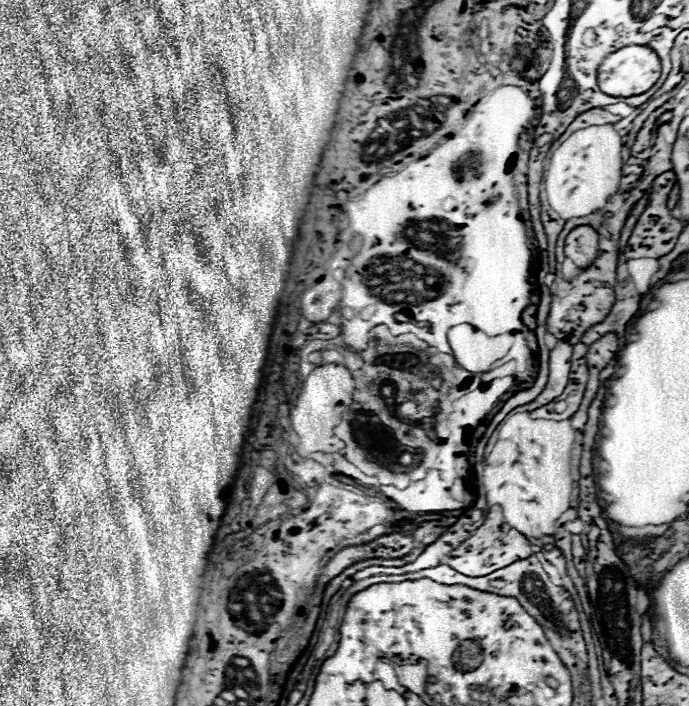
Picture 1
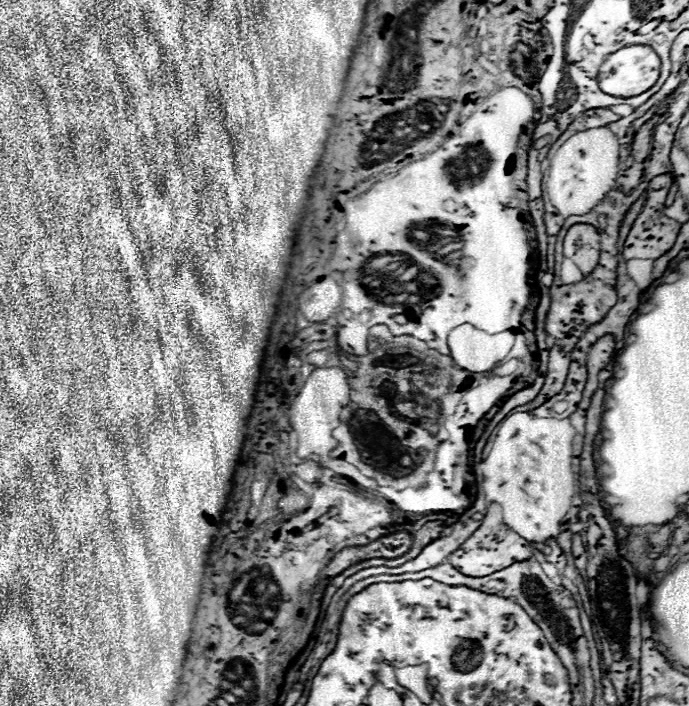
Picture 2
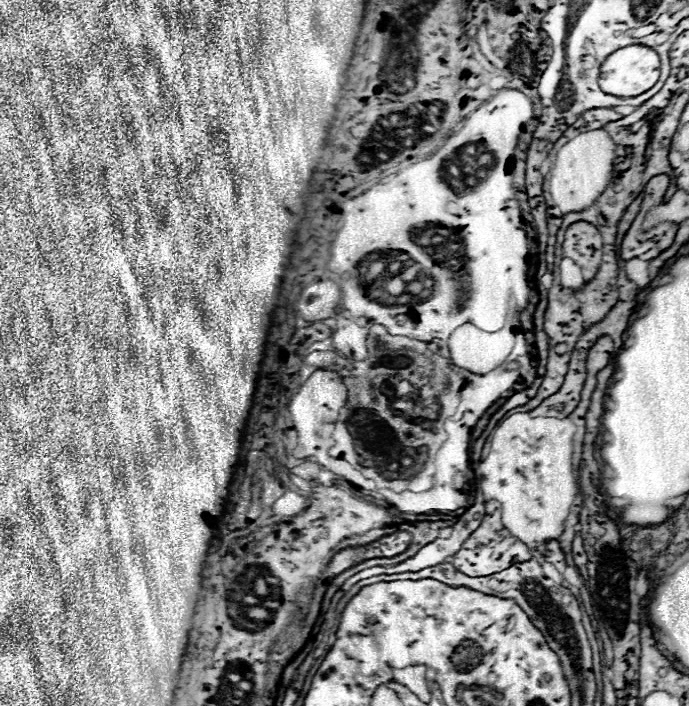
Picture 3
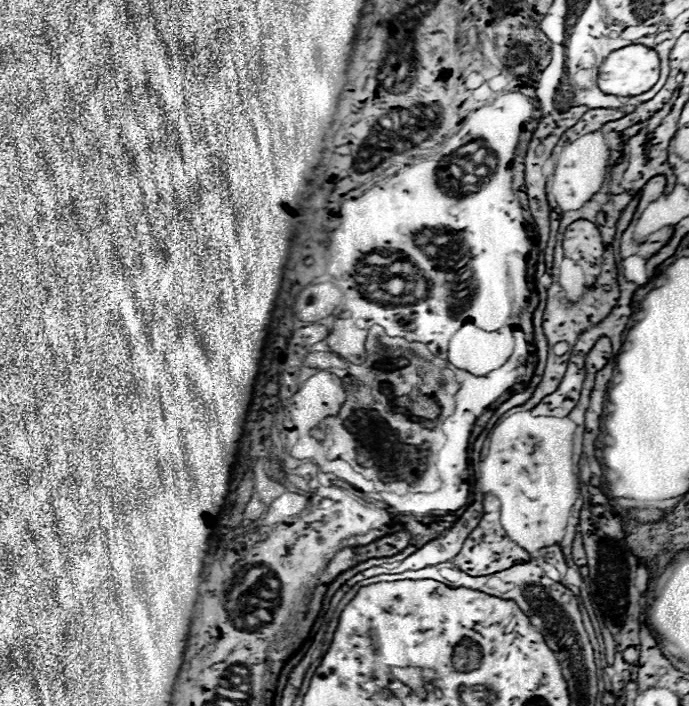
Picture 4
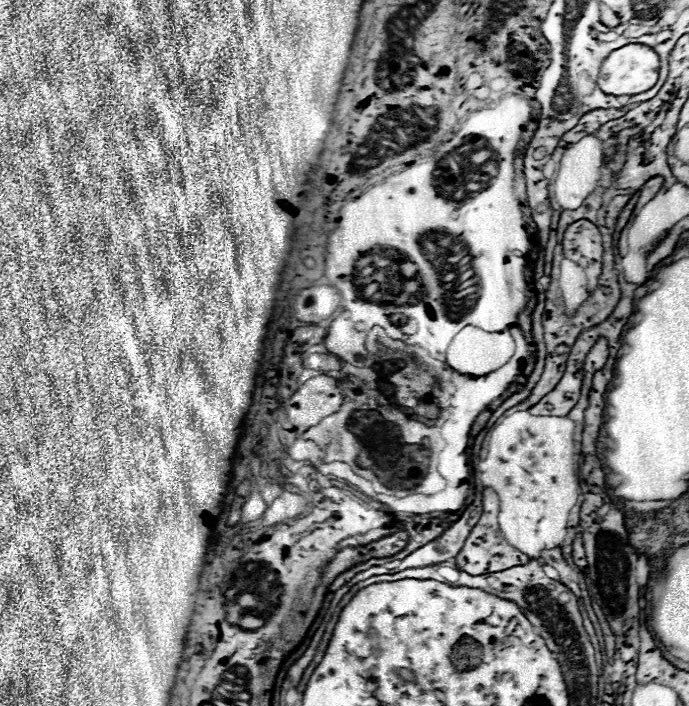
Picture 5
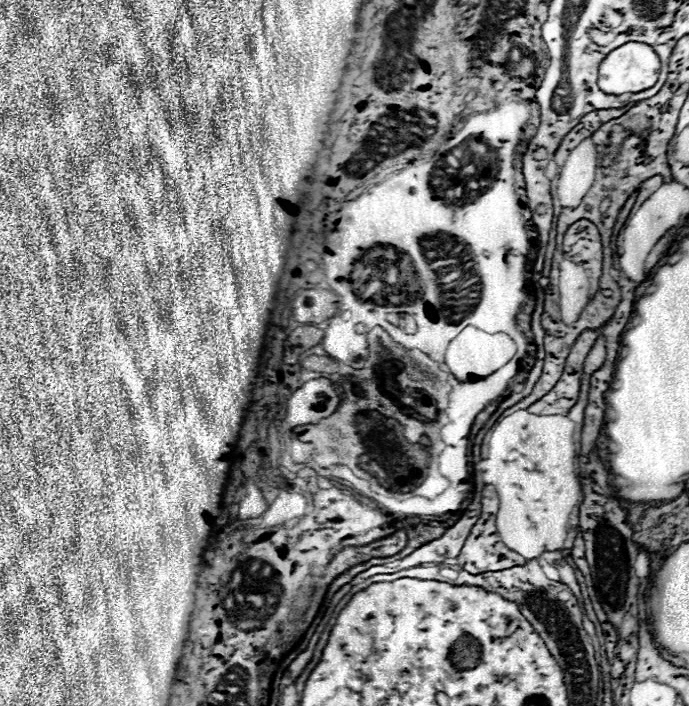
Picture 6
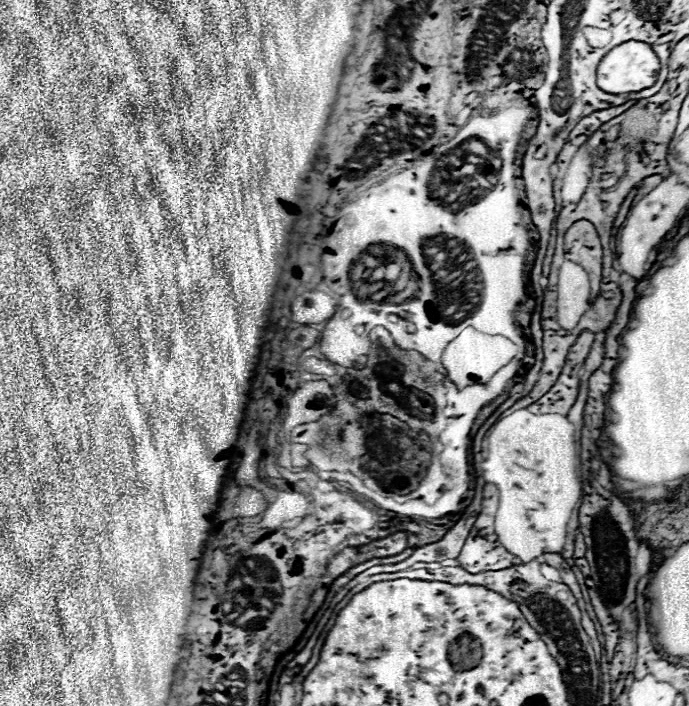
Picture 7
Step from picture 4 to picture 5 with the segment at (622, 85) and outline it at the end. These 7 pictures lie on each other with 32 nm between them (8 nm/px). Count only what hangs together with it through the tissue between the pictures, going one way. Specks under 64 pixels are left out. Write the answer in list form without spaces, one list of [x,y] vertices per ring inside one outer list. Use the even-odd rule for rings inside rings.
[[[626,44],[608,54],[600,64],[598,86],[606,94],[638,94],[652,88],[658,80],[658,54],[644,44]]]

